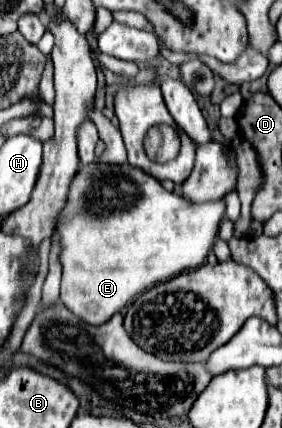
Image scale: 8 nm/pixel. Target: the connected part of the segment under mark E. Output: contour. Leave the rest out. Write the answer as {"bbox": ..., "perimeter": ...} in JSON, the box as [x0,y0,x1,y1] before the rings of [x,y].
{"bbox":[59,164,225,326],"perimeter":[[[89,164],[81,166],[75,176],[65,210],[59,216],[61,234],[61,300],[63,304],[91,326],[101,326],[115,312],[129,306],[141,292],[161,284],[183,270],[201,266],[213,250],[219,224],[225,218],[225,202],[193,204],[179,192],[165,190],[153,176],[129,164]]]}

